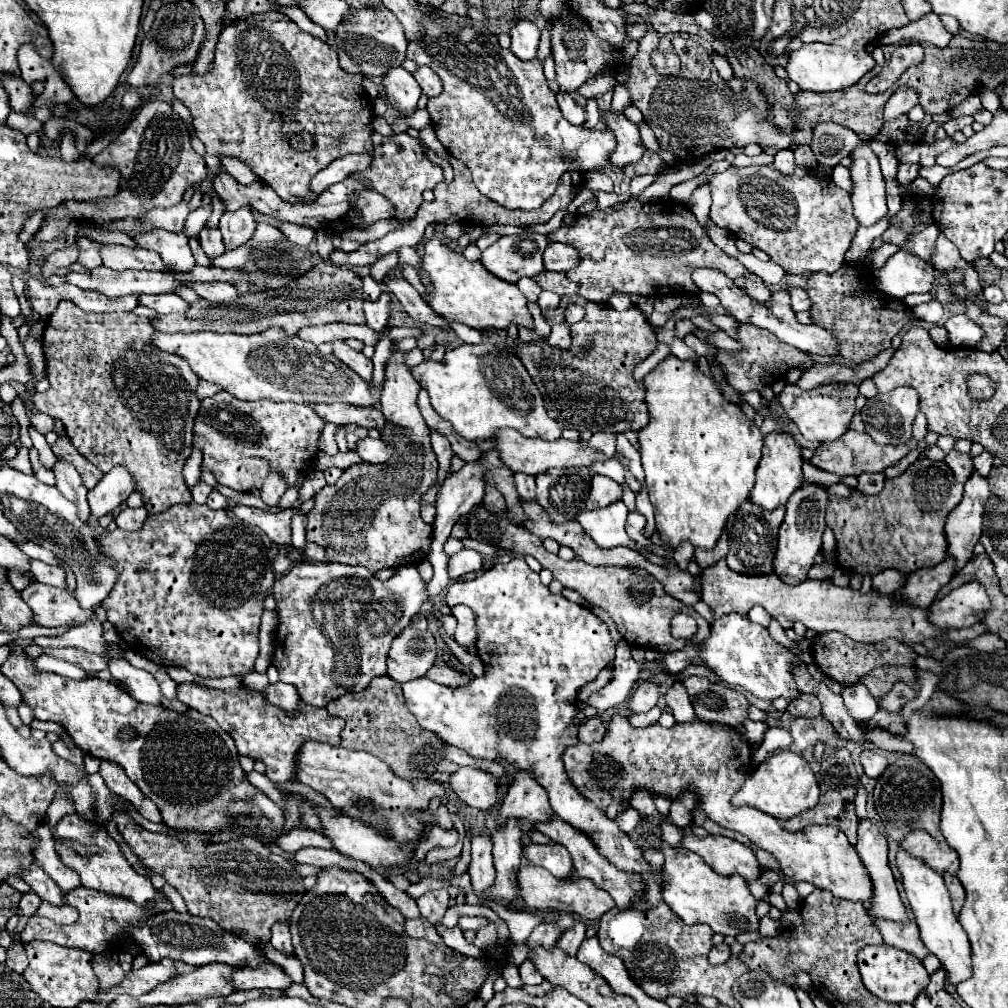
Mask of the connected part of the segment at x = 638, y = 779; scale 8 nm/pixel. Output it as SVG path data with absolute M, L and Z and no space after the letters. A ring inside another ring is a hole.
M622 715L612 717L604 741L592 745L576 743L564 753L568 777L598 809L606 811L606 807L614 801L628 801L632 791L640 785L644 785L650 793L666 795L670 799L676 799L682 789L692 789L714 823L746 835L754 845L772 853L786 879L808 881L818 889L834 893L836 897L864 901L868 905L872 893L870 875L860 863L862 859L856 849L838 827L810 825L800 833L788 833L774 817L754 807L734 807L730 803L746 779L742 767L748 765L750 759L752 747L734 727L698 719L692 723L676 723L670 729L664 729L658 723L646 729L636 729Z

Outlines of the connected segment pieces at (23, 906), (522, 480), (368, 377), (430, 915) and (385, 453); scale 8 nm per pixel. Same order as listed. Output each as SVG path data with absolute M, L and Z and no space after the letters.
M28 893L28 895L24 895L22 897L22 901L20 901L20 911L18 911L18 915L22 917L32 917L36 911L38 911L38 907L40 907L40 897L38 895L34 895L34 893Z
M516 473L514 479L516 479L516 487L518 487L518 493L520 493L520 499L522 501L534 501L536 499L534 477L524 475L524 473Z
M334 341L332 345L334 345L334 357L338 357L342 363L346 363L364 381L372 383L372 361L368 357L364 357L360 351L350 349L344 341Z
M440 889L440 891L432 891L432 893L422 895L420 899L416 899L416 903L418 903L420 913L422 913L432 925L436 925L436 923L442 921L444 913L446 913L446 909L448 909L448 899L450 899L448 891L446 891L446 889Z
M370 437L358 441L358 445L356 445L354 451L356 451L356 453L362 457L362 461L366 461L366 463L384 463L386 459L390 459L390 453L392 453L390 445L386 445L386 443L380 441L380 439L370 439Z

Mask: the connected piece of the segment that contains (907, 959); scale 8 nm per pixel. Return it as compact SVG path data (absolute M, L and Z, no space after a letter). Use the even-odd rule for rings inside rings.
M888 945L860 949L858 951L858 967L860 967L860 975L862 975L866 989L872 995L892 1001L892 1003L912 1003L922 993L922 989L926 989L926 985L930 981L928 971L924 969L920 959L916 959L914 955L910 955L906 951L888 947Z

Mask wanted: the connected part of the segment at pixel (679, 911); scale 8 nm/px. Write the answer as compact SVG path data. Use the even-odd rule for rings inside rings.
M662 845L662 853L666 857L664 873L668 877L666 889L664 889L664 903L688 925L694 923L706 923L712 927L714 933L722 935L740 935L746 931L756 931L760 925L760 919L756 915L756 899L746 887L746 881L742 877L722 877L710 869L692 851L686 851L682 847L670 847Z

